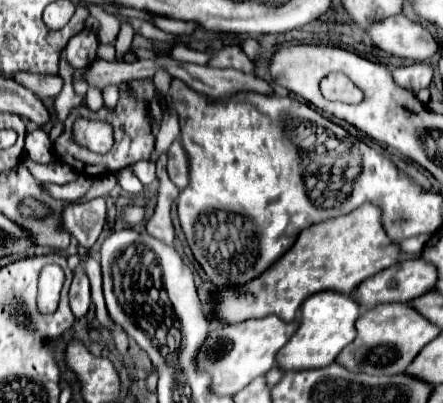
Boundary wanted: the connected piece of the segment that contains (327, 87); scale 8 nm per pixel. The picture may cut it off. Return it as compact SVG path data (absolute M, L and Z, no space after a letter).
M329 73L321 85L323 97L329 101L343 101L343 103L359 103L363 99L361 89L353 85L353 81L343 73Z

